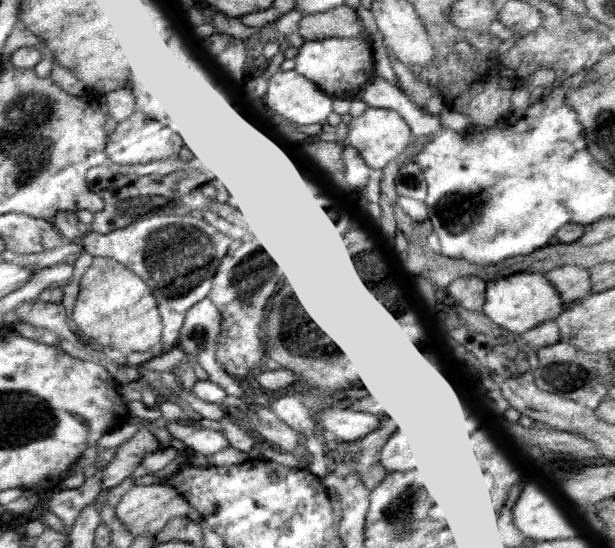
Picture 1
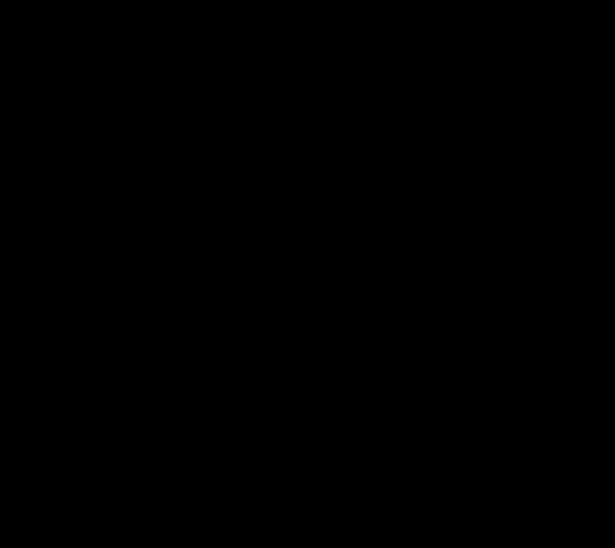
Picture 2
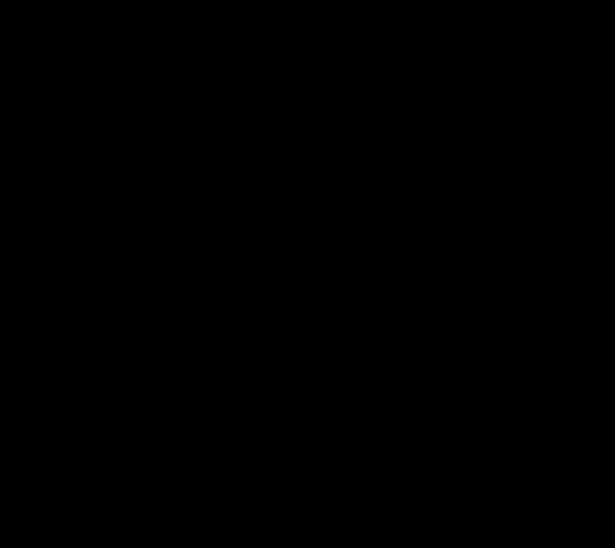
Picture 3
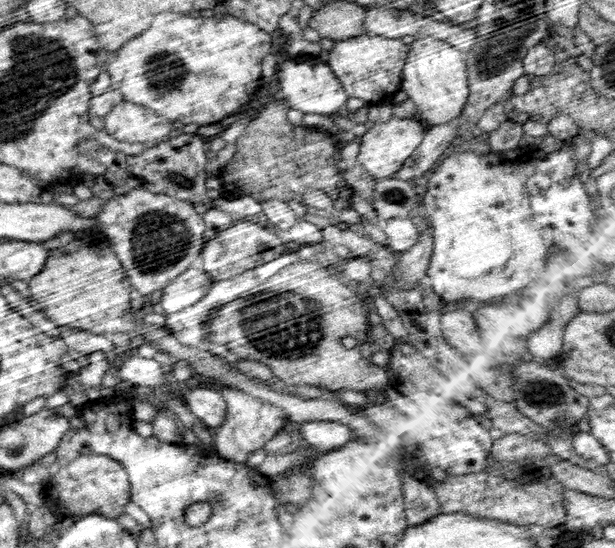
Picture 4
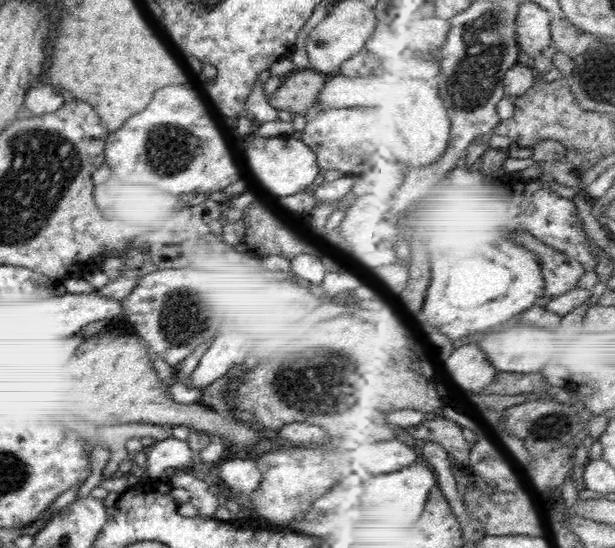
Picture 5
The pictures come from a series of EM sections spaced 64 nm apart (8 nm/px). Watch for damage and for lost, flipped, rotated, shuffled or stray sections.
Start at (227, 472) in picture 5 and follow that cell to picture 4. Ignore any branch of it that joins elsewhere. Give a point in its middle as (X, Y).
(206, 405)

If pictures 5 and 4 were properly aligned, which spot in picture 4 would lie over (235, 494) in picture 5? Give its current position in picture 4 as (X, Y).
(193, 420)

